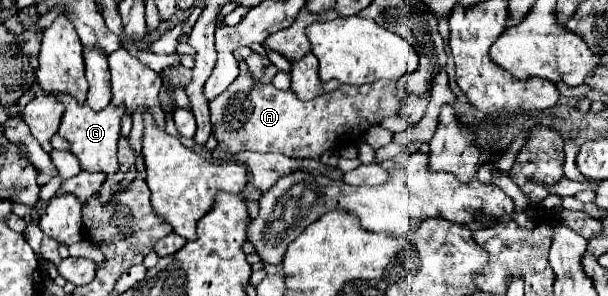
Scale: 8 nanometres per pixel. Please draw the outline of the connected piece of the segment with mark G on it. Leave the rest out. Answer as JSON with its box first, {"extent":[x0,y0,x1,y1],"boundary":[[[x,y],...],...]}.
{"extent":[55,94,121,174],"boundary":[[[55,94],[57,100],[65,106],[65,112],[61,116],[61,126],[59,126],[59,136],[69,140],[71,144],[71,154],[75,154],[81,162],[81,168],[87,172],[97,172],[103,170],[107,174],[113,174],[119,170],[119,160],[117,160],[117,138],[121,132],[121,108],[115,108],[109,104],[101,112],[93,112],[89,104],[79,104],[75,98],[67,94]]]}

